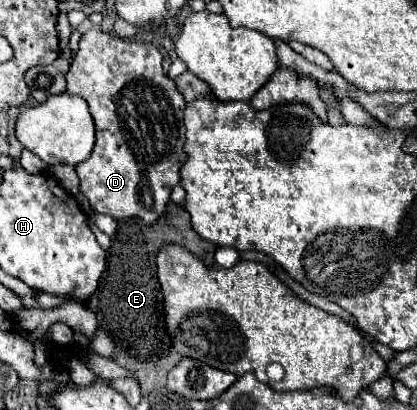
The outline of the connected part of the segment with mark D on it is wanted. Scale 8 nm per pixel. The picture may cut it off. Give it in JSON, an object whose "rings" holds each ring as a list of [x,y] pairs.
{"rings":[[[92,28],[82,34],[78,52],[66,74],[68,92],[82,96],[96,124],[96,146],[92,156],[76,166],[80,178],[80,192],[90,200],[92,210],[108,214],[114,220],[122,218],[140,218],[150,224],[164,212],[172,186],[180,182],[180,170],[188,160],[184,152],[186,126],[184,126],[184,96],[162,70],[162,54],[152,44],[126,42],[118,36],[106,34],[98,28]]]}

